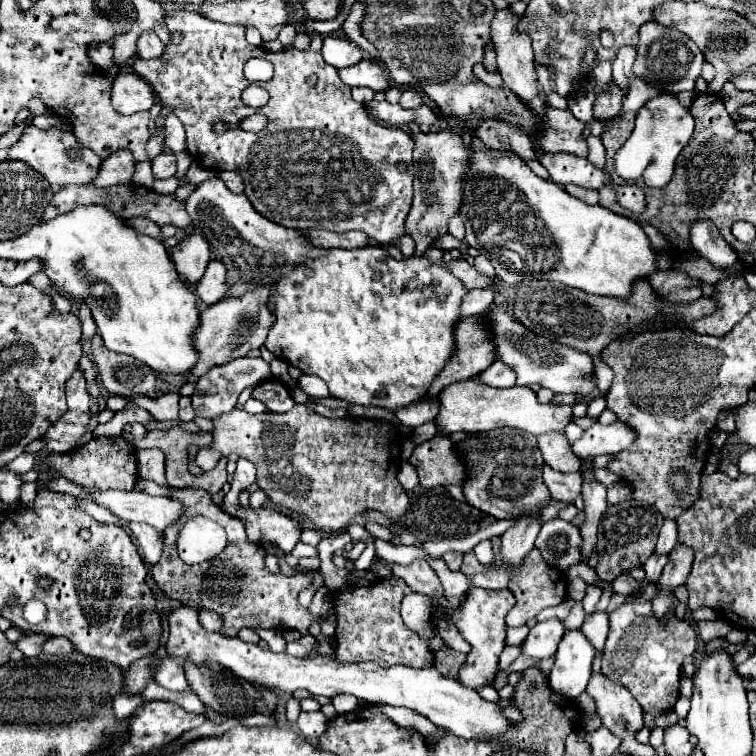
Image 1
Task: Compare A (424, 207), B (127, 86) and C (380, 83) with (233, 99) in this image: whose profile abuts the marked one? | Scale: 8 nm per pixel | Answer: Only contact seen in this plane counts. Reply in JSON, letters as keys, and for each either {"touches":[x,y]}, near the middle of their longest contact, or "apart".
{"A":{"touches":[412,182]},"B":{"touches":[146,81]},"C":{"touches":[342,80]}}

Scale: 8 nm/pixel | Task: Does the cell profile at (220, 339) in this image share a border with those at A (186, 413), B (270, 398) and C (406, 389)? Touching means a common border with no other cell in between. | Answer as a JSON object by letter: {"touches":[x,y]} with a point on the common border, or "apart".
{"A":"apart","B":"apart","C":{"touches":[273,314]}}

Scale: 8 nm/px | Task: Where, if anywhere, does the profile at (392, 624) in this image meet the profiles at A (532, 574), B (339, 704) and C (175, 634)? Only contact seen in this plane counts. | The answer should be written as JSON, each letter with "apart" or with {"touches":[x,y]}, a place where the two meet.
{"A":"apart","B":"apart","C":{"touches":[379,665]}}

